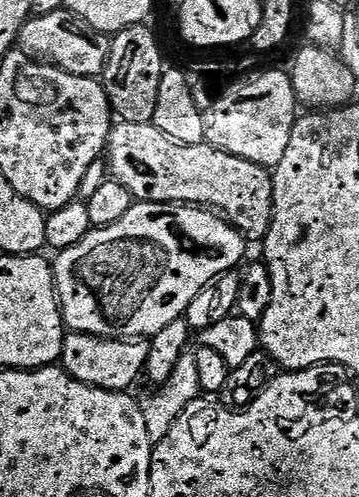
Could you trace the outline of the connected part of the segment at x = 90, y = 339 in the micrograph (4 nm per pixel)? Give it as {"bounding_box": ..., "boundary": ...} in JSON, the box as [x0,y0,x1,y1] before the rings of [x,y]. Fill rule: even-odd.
{"bounding_box":[61,331,150,391],"boundary":[[[79,331],[67,334],[62,342],[61,366],[76,381],[105,391],[126,391],[145,372],[150,344],[146,339],[108,339],[85,335]]]}

